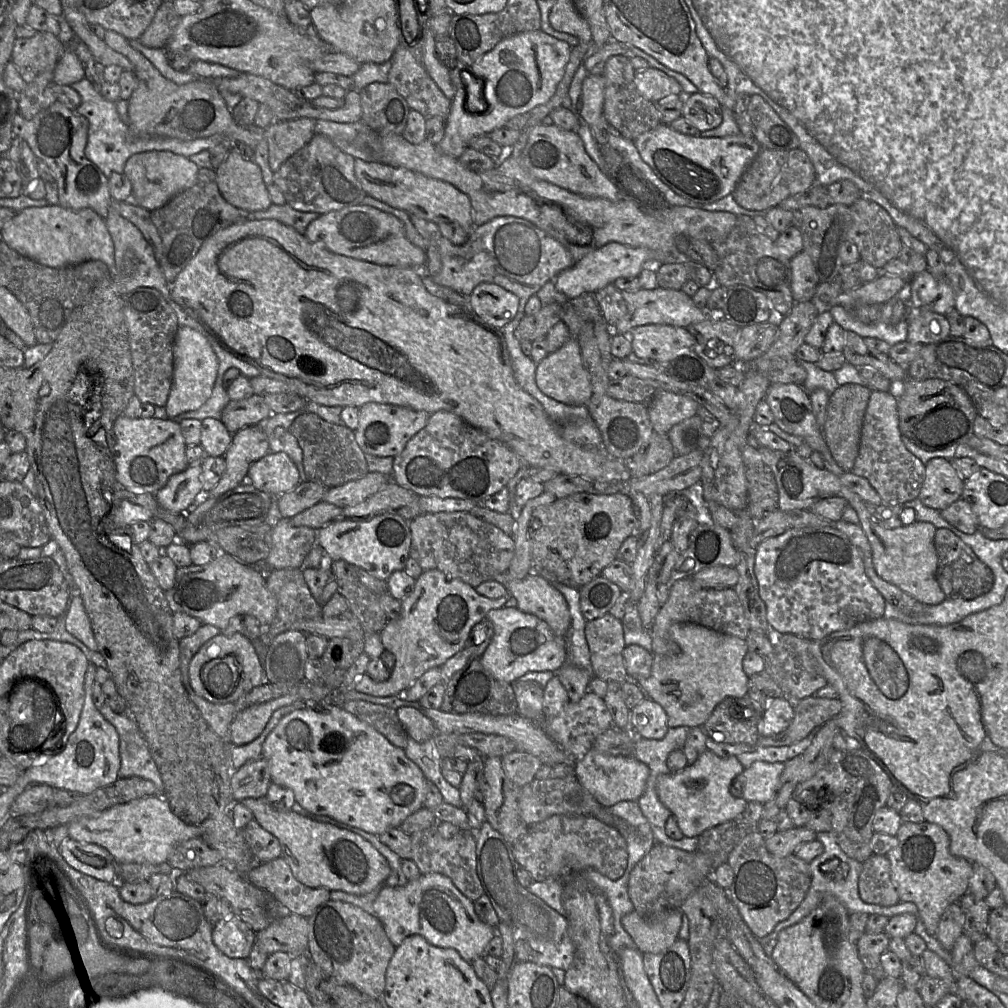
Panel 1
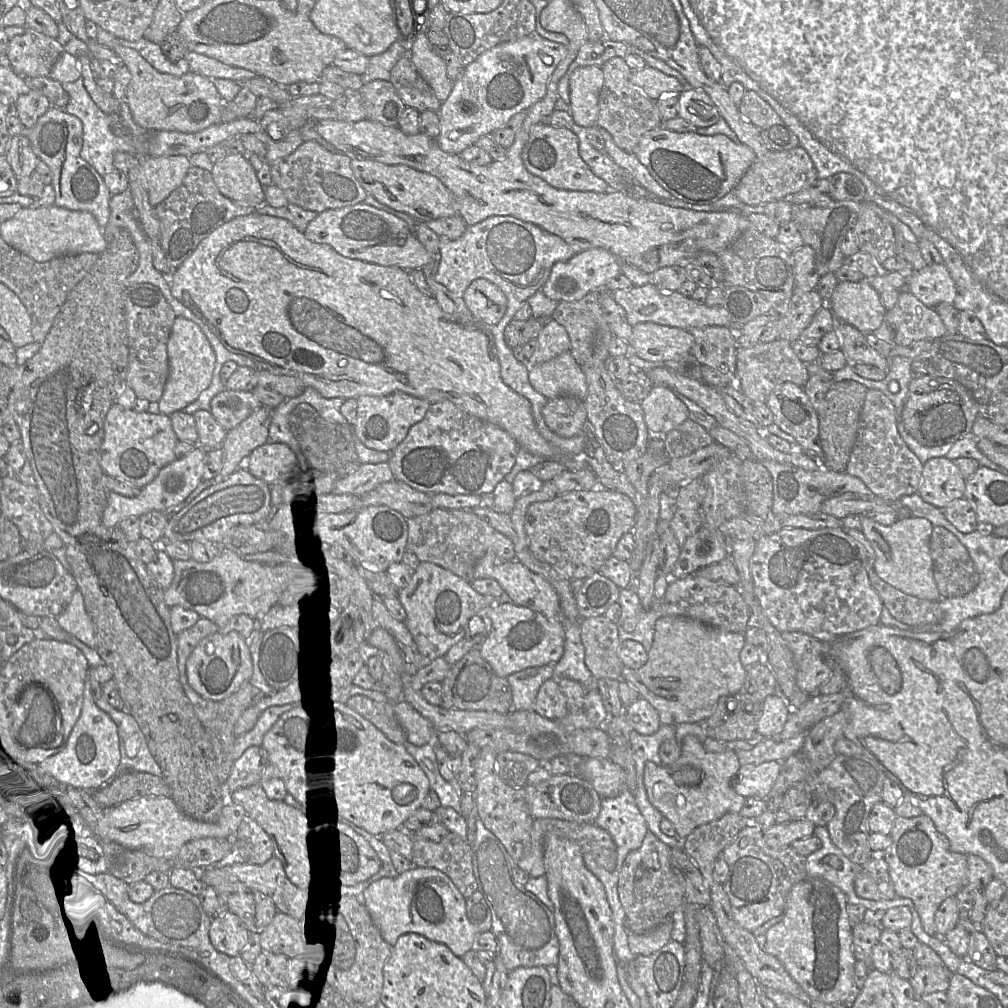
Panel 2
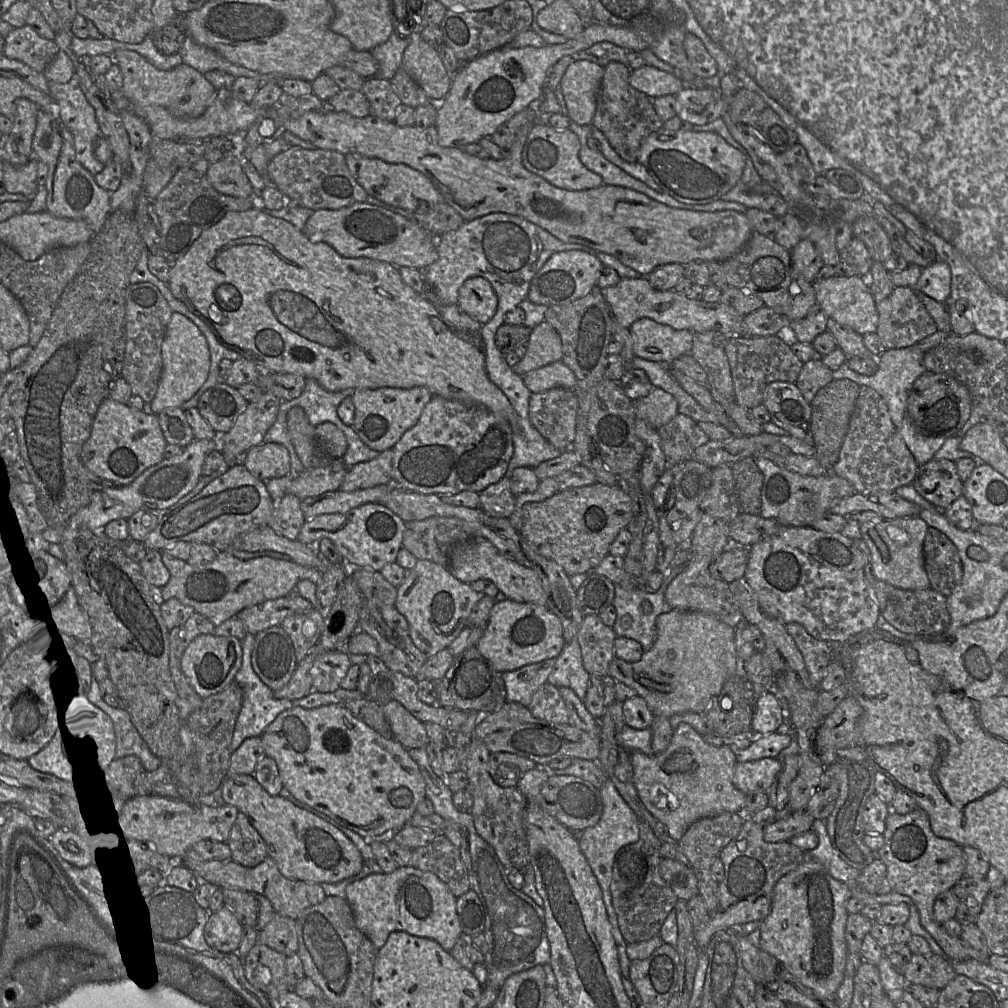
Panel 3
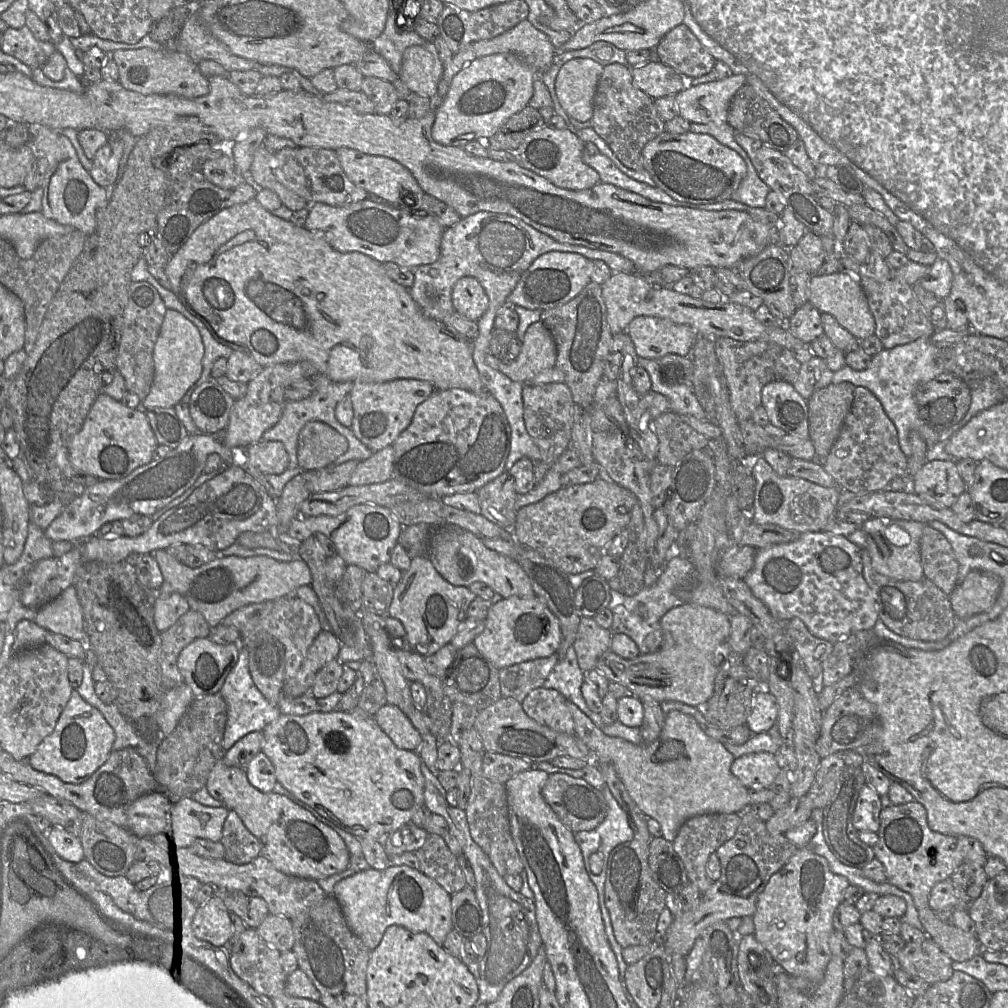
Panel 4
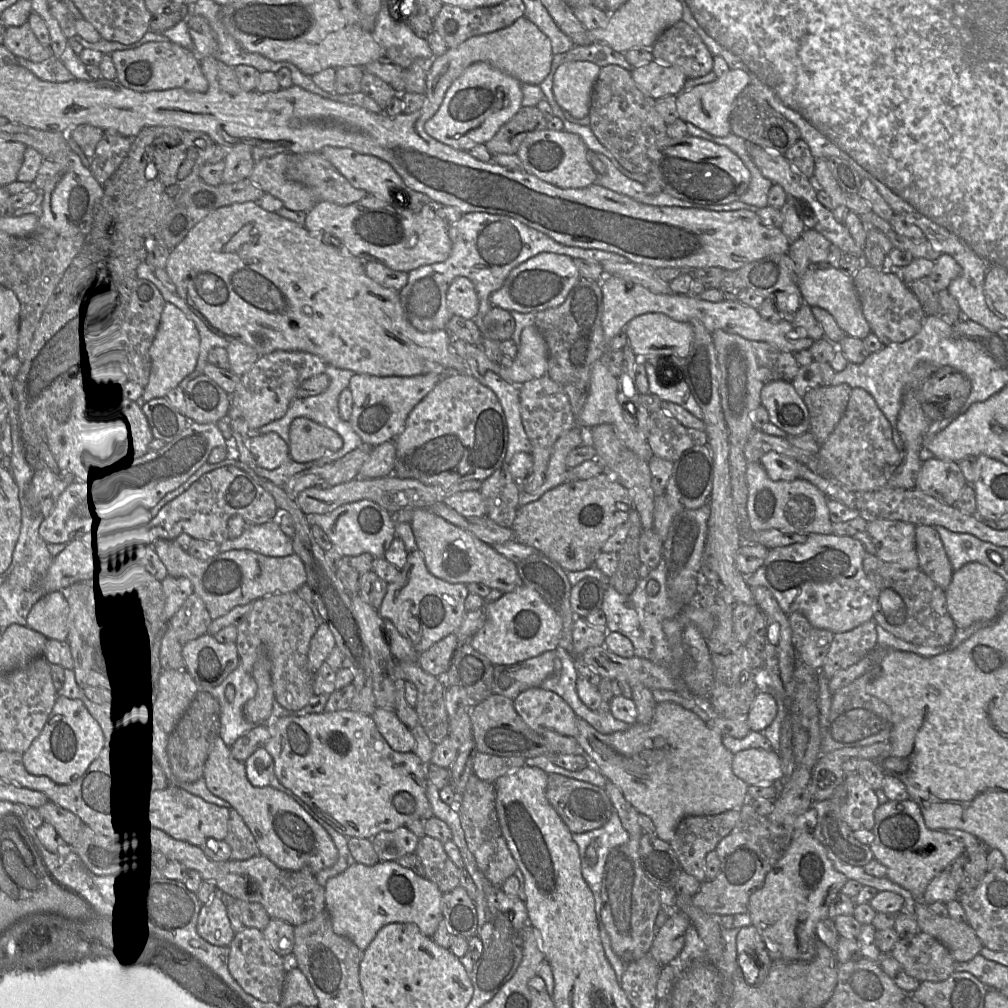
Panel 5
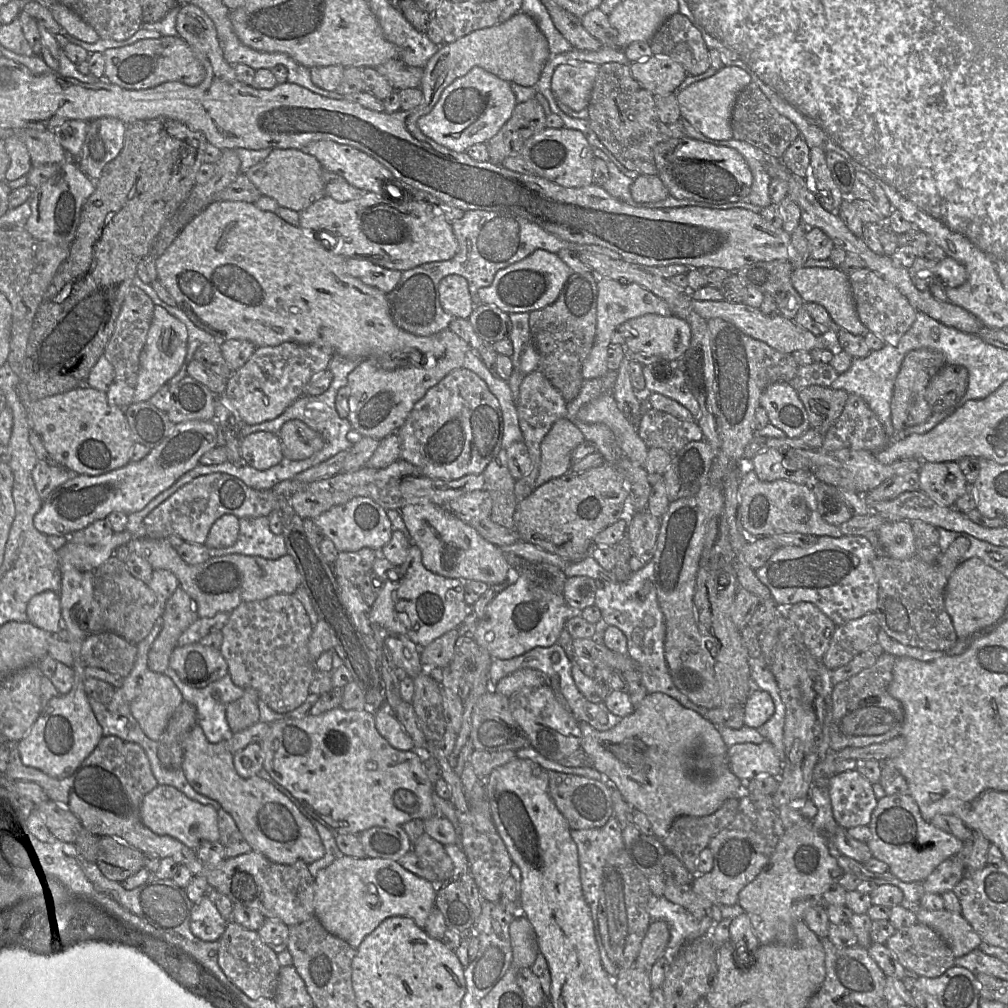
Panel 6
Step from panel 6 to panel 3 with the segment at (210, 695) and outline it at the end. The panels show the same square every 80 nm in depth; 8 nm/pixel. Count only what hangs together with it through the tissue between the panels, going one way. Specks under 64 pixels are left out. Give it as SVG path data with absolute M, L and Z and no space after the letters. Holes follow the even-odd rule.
M247 633L241 640L242 645L242 663L241 667L235 675L234 682L237 683L243 690L242 707L237 718L232 742L232 753L241 745L241 743L250 737L261 737L266 727L275 720L282 712L294 707L294 703L289 699L277 699L274 697L274 692L264 684L251 664L251 654L255 643L255 635Z

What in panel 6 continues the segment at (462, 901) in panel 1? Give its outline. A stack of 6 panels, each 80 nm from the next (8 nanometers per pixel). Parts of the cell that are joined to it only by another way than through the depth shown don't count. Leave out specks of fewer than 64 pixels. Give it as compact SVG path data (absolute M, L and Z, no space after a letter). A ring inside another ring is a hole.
M343 855L319 870L314 879L314 917L330 934L354 949L389 917L411 918L419 928L424 929L431 911L436 907L436 884L416 876L398 861L390 859L358 859Z

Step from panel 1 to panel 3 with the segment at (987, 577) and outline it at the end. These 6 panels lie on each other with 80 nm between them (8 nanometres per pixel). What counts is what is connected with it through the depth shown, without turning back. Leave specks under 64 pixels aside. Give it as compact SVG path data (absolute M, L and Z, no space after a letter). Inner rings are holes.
M929 527L923 542L923 555L930 587L948 597L963 576L955 544L940 530Z

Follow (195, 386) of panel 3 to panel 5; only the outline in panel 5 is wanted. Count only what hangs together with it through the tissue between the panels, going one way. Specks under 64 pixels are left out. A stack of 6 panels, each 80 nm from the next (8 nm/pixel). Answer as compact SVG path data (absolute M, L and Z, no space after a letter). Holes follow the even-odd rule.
M166 302L155 337L149 348L149 378L144 389L136 393L135 406L142 406L152 399L164 398L171 390L176 389L181 381L195 370L199 348L200 337L194 322L187 319L176 306Z

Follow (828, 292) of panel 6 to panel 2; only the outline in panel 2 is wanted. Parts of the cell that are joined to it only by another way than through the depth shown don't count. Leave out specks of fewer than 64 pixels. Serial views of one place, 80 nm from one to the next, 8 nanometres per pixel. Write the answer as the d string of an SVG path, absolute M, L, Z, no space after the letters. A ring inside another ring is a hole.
M869 280L839 282L826 304L835 318L865 334L881 326L887 311Z

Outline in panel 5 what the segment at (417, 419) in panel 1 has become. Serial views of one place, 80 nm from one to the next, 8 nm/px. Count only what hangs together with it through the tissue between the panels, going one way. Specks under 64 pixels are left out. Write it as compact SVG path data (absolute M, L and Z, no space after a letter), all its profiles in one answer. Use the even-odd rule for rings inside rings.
M430 372L414 376L379 377L354 374L348 385L352 394L352 413L349 423L354 432L369 446L393 440L404 428L411 410L447 375L459 372Z

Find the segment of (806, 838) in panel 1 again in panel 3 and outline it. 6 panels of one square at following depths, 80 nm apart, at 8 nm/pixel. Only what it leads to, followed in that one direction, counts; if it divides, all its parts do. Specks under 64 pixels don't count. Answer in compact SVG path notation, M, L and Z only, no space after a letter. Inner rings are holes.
M806 811L792 812L788 817L775 820L773 823L764 827L764 840L769 843L789 841L792 837L812 830L814 818Z

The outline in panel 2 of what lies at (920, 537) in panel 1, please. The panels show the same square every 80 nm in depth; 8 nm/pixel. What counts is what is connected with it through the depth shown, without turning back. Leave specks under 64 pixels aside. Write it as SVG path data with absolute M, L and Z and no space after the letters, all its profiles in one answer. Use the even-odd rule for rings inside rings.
M866 514L858 515L862 532L875 552L874 568L877 575L902 592L926 600L940 600L933 577L930 537L933 525L926 518L902 517L890 526L882 525Z

